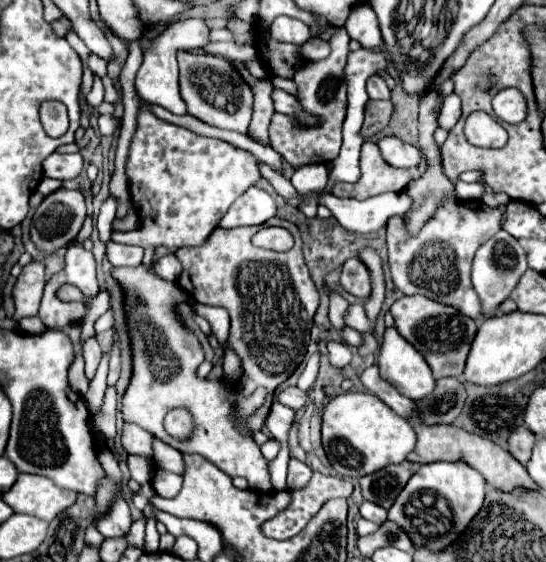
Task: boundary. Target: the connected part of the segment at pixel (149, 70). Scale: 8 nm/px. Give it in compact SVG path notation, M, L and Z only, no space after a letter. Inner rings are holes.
M183 20L183 22L175 22L163 34L159 34L153 40L141 38L143 64L141 64L141 68L137 72L137 78L135 78L135 88L137 88L139 98L143 98L149 104L159 104L159 106L167 108L169 112L173 112L177 116L187 114L185 102L179 96L177 60L175 60L175 54L177 54L177 50L204 52L202 48L209 43L209 28L207 28L205 20Z

